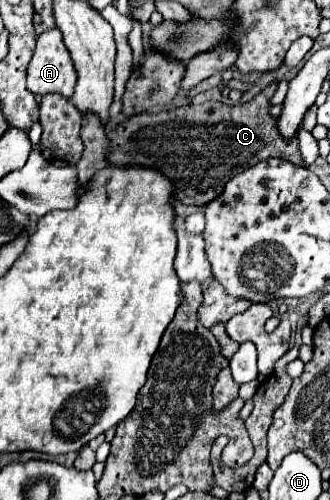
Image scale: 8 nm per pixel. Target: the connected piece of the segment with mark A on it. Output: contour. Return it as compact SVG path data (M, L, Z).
M57 28L43 32L37 38L37 48L27 68L27 88L35 96L61 94L71 98L75 82L77 72L63 44L61 32Z

